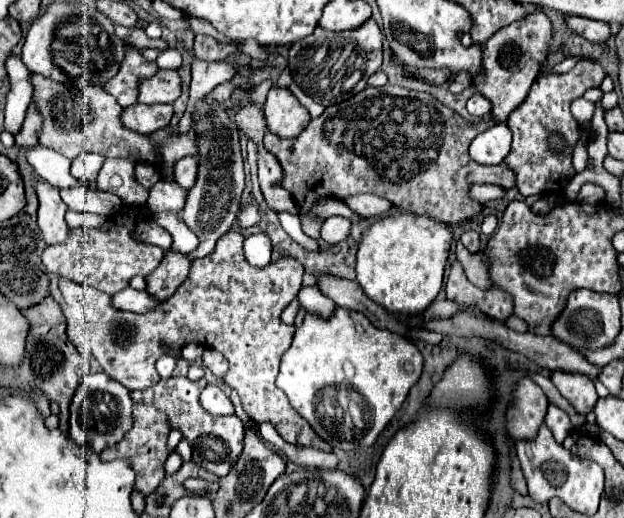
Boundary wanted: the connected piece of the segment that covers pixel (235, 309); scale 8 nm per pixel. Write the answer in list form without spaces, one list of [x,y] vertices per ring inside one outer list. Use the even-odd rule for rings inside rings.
[[[247,204],[245,209],[238,213],[237,221],[233,227],[218,241],[214,253],[210,253],[202,259],[196,259],[192,263],[190,277],[176,289],[174,297],[170,297],[168,301],[160,303],[156,309],[142,313],[142,315],[112,309],[108,293],[96,291],[92,287],[74,285],[74,283],[60,277],[60,291],[62,291],[64,301],[68,305],[66,319],[68,319],[68,325],[74,325],[74,329],[88,333],[88,345],[90,345],[96,361],[102,365],[102,371],[106,371],[112,379],[120,381],[124,387],[128,387],[132,391],[134,389],[148,389],[154,383],[158,383],[158,379],[160,379],[160,375],[156,373],[156,359],[158,357],[180,351],[188,343],[198,343],[202,347],[216,349],[230,363],[230,369],[224,377],[224,383],[238,391],[238,395],[242,399],[242,407],[252,421],[272,423],[276,427],[276,431],[280,433],[280,437],[284,437],[290,443],[300,441],[300,445],[312,445],[312,447],[318,447],[322,451],[330,451],[332,447],[326,441],[320,441],[320,437],[314,433],[314,429],[298,413],[294,413],[286,395],[276,387],[280,359],[286,353],[286,349],[290,347],[294,331],[296,331],[296,327],[286,325],[280,319],[280,315],[286,309],[286,305],[298,295],[298,291],[302,287],[304,267],[296,259],[278,259],[276,263],[270,263],[266,269],[250,267],[250,263],[244,259],[244,253],[242,253],[242,243],[244,243],[245,236],[237,227],[247,228],[251,226],[251,223],[246,220],[253,220],[253,226],[257,225],[261,218],[258,207]]]

